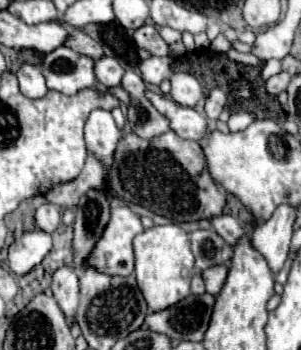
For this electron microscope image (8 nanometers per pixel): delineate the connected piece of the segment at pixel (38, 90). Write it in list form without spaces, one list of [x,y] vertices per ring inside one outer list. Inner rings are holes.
[[[25,63],[17,71],[17,79],[19,79],[19,87],[21,87],[23,95],[27,95],[31,99],[39,99],[49,91],[47,85],[45,85],[45,77],[43,77],[41,69],[35,67],[35,65],[27,65]]]

